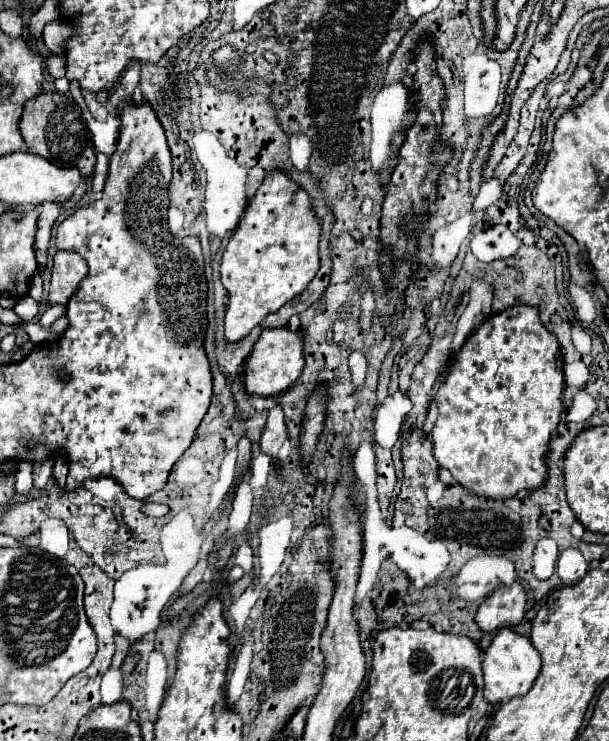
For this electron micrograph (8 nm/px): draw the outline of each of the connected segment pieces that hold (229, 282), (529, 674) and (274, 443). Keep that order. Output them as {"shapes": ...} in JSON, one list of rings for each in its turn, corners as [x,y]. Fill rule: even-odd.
{"shapes":[[[[279,170],[267,174],[223,252],[221,282],[229,294],[229,302],[225,310],[227,342],[243,340],[267,314],[277,312],[283,304],[287,304],[291,298],[301,294],[301,290],[305,290],[305,286],[313,280],[319,268],[319,254],[317,254],[319,234],[321,234],[321,226],[317,216],[311,212],[309,196],[305,194],[305,190],[301,190],[287,174]]],[[[499,628],[493,642],[483,652],[481,666],[483,666],[483,676],[485,676],[485,700],[495,704],[495,702],[507,702],[515,696],[527,694],[539,674],[541,658],[529,638],[513,632],[511,628]]],[[[277,404],[267,410],[267,422],[261,434],[261,452],[271,458],[277,458],[277,452],[285,440],[287,440],[285,416],[283,416],[283,408]]]]}

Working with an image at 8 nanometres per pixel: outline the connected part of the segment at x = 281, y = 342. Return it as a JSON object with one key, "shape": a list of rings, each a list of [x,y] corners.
{"shape":[[[265,328],[255,342],[245,370],[245,388],[249,394],[257,396],[277,396],[279,392],[289,390],[301,376],[305,366],[303,338],[289,328]]]}

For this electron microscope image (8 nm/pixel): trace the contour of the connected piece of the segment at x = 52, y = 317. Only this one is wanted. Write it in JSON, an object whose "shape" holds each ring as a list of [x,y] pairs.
{"shape":[[[49,304],[47,310],[45,310],[45,312],[41,314],[41,318],[39,318],[39,324],[41,324],[41,326],[49,326],[49,324],[55,322],[57,318],[65,316],[65,312],[67,312],[67,308],[65,308],[63,304]]]}

